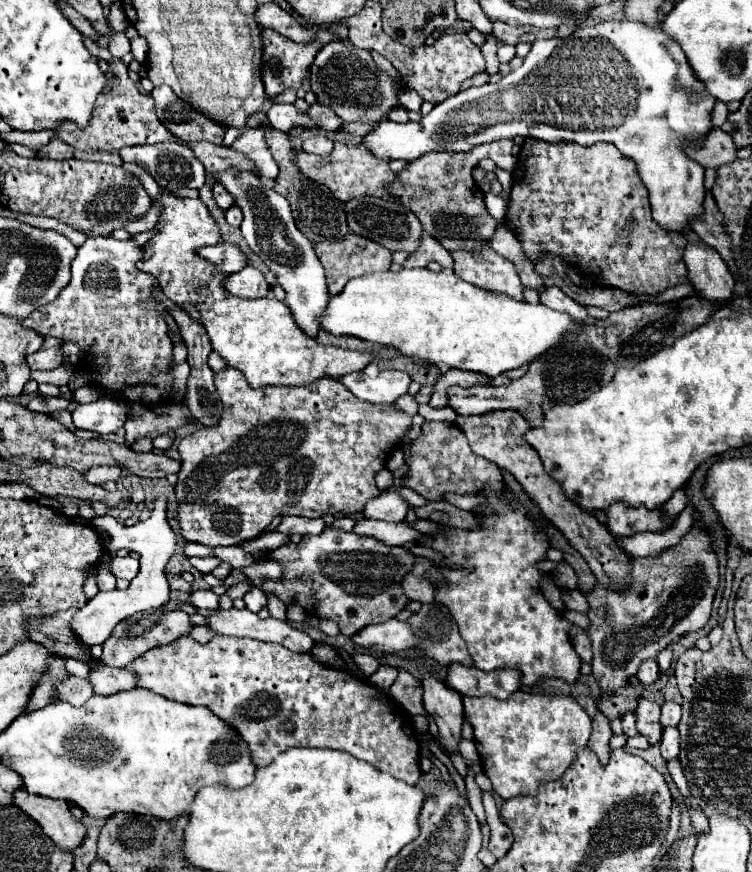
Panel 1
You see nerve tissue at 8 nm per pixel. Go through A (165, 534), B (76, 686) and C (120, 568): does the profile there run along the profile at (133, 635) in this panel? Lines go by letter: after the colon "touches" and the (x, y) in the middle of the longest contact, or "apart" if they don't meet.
A: touches (132, 615)
B: apart
C: apart

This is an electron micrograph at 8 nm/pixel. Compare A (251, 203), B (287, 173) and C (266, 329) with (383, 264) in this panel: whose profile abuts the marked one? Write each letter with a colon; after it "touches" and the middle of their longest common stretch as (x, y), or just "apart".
A: touches (323, 269)
B: touches (331, 240)
C: apart

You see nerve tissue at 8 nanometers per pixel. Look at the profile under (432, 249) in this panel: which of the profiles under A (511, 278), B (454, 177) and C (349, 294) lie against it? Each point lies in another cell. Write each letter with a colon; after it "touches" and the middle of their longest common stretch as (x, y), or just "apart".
A: touches (452, 260)
B: touches (437, 241)
C: touches (414, 267)

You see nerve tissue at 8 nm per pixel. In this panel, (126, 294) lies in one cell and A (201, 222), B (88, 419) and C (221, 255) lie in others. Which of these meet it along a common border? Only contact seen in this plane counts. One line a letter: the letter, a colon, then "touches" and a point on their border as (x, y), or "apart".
A: touches (146, 271)
B: touches (115, 397)
C: apart

